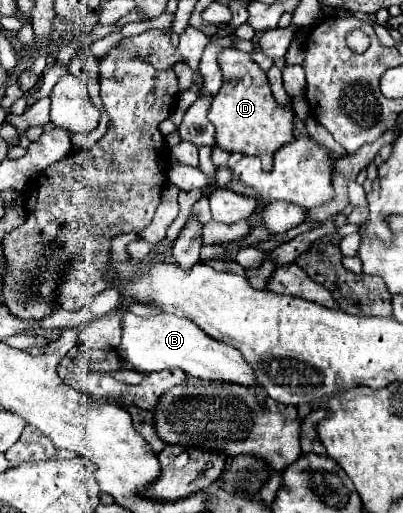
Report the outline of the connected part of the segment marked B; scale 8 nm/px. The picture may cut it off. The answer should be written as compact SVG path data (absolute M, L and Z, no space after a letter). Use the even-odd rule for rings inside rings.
M126 313L122 317L122 341L118 349L124 355L124 359L142 373L154 373L162 369L182 369L186 375L200 379L258 385L252 371L248 371L248 363L234 347L210 339L192 321L168 313L152 317L136 317L134 313Z

